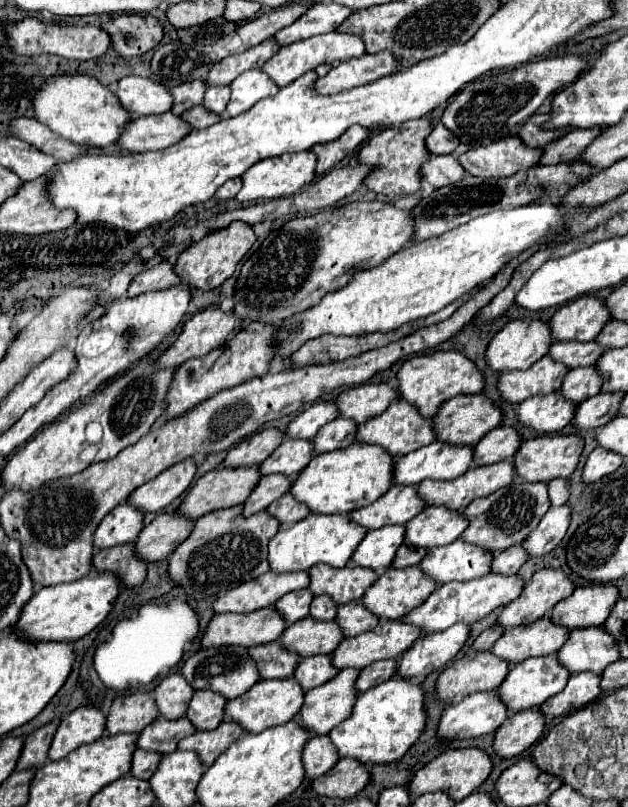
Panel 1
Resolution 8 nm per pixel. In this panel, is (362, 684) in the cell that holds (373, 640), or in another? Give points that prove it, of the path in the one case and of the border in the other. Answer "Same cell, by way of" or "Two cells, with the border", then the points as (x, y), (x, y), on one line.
Two cells, with the border (361, 670), (365, 669), (368, 665), (371, 665), (372, 663), (376, 663), (376, 661), (381, 661), (382, 659), (397, 659)

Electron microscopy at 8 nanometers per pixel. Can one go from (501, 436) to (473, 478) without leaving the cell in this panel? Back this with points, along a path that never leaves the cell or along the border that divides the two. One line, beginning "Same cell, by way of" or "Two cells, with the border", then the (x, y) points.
Two cells, with the border (472, 467), (486, 466), (491, 465), (492, 463), (499, 463), (500, 461), (513, 460)

